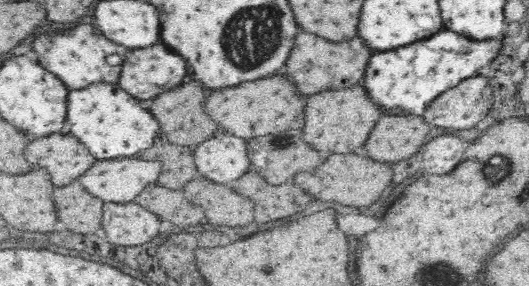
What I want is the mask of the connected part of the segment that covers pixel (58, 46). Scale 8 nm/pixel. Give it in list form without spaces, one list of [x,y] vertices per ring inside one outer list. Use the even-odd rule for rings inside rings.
[[[82,24],[70,32],[50,32],[38,36],[34,40],[34,52],[38,54],[38,62],[42,64],[42,68],[56,74],[68,86],[68,90],[78,90],[96,82],[116,82],[120,76],[120,66],[108,66],[106,58],[112,54],[124,58],[128,50],[106,40],[96,26]]]

